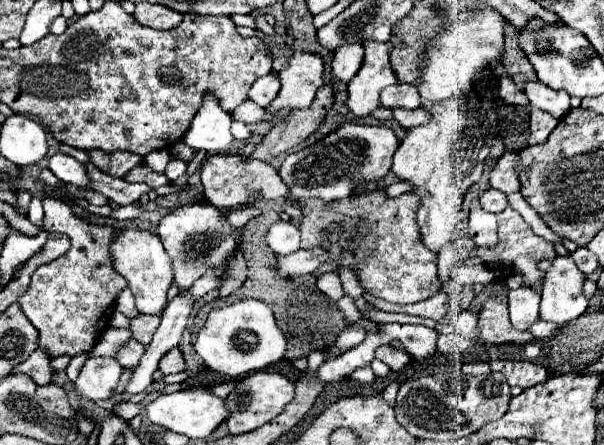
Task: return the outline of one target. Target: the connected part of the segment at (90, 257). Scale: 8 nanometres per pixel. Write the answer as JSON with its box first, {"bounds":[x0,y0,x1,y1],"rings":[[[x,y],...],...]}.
{"bounds":[20,195,128,359],"rings":[[[44,195],[42,205],[44,229],[66,233],[72,247],[66,255],[34,271],[28,291],[20,297],[20,307],[40,333],[40,349],[44,349],[52,359],[60,355],[74,357],[90,351],[90,347],[94,347],[100,335],[108,329],[116,295],[128,287],[128,281],[112,267],[110,257],[110,245],[116,239],[118,229],[112,225],[86,223],[74,217],[70,207],[52,195]]]}

